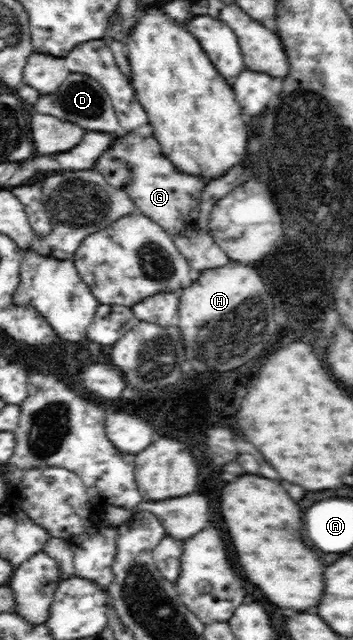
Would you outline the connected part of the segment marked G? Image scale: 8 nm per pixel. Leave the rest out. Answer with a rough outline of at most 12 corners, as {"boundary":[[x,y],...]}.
{"boundary":[[125,132],[94,169],[172,236],[199,216],[205,178],[154,135]]}

